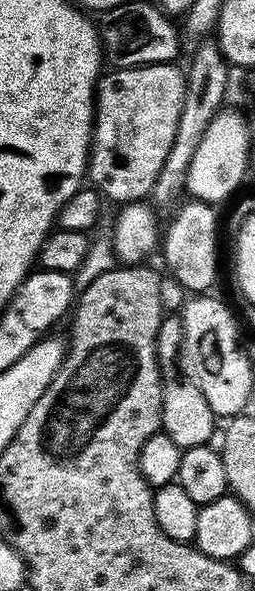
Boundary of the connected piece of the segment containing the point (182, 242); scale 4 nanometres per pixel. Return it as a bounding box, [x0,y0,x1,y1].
[160,201,218,293]

